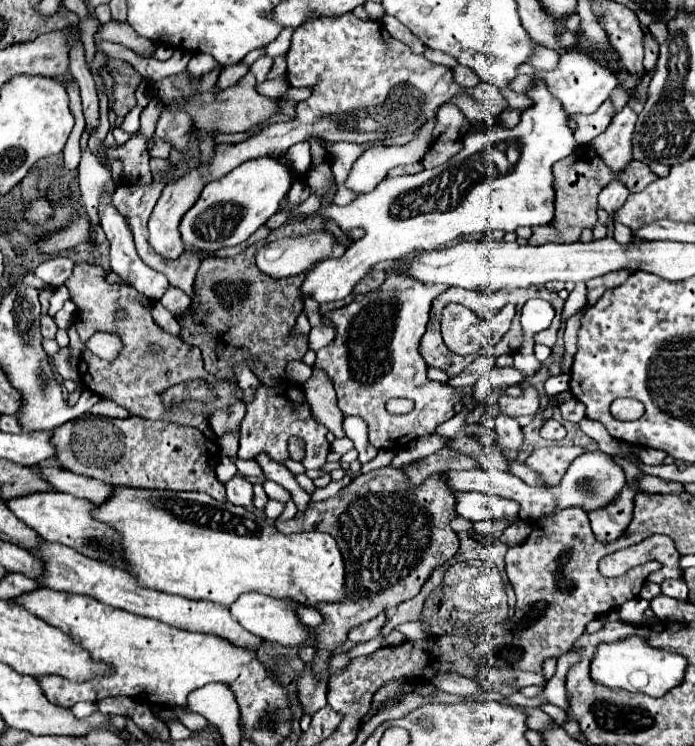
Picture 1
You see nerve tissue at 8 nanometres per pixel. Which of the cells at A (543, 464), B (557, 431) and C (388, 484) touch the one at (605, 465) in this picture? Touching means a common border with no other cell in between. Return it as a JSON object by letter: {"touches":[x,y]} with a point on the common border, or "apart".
{"A":{"touches":[564,472]},"B":"apart","C":{"touches":[449,483]}}

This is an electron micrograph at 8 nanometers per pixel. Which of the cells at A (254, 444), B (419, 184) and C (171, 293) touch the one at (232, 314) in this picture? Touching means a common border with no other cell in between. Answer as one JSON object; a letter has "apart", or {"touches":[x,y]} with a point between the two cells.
{"A":{"touches":[273,383]},"B":{"touches":[300,287]},"C":{"touches":[186,314]}}

